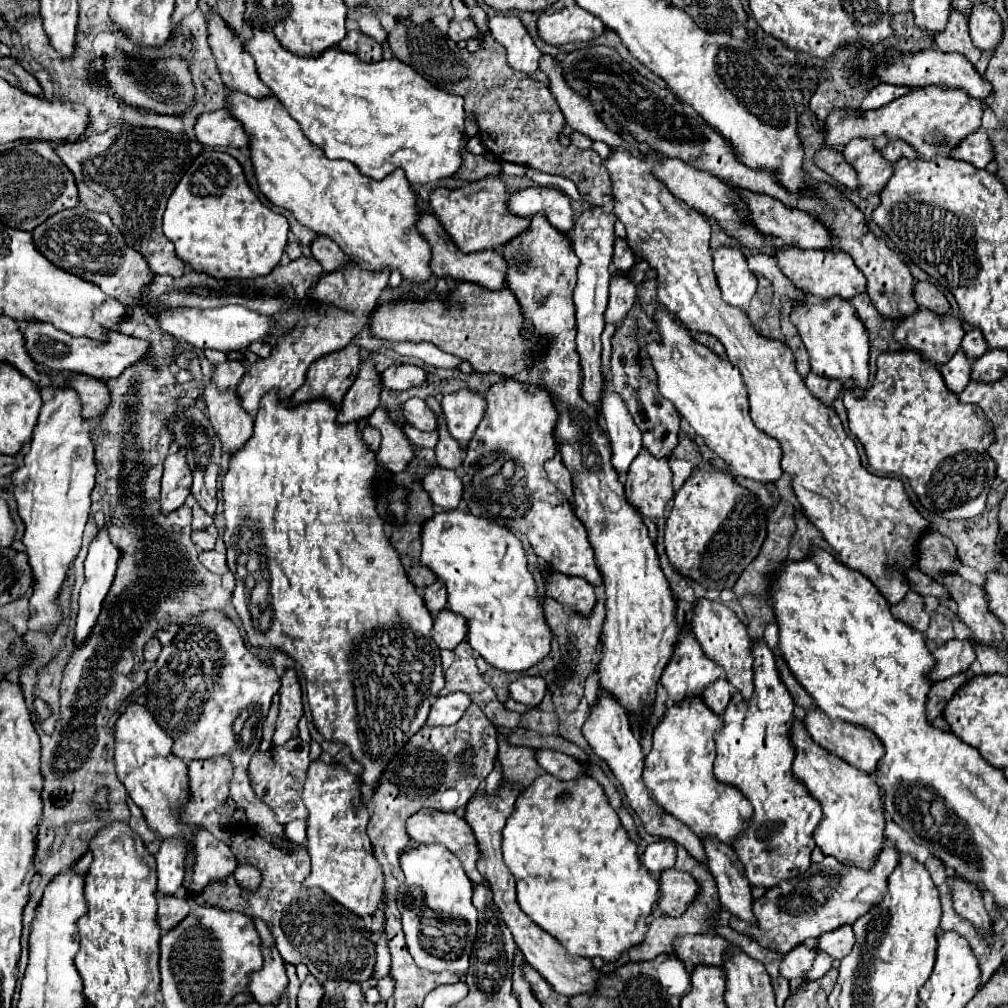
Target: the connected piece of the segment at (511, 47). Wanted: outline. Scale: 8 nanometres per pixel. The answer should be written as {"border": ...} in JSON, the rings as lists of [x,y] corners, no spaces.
{"border":[[[496,15],[488,21],[490,35],[500,45],[506,47],[508,53],[508,65],[516,73],[524,73],[530,77],[538,71],[538,57],[542,55],[524,25],[516,15]]]}

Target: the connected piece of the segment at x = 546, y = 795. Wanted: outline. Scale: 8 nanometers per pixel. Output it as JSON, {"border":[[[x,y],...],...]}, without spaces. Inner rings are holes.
{"border":[[[550,773],[536,777],[532,785],[518,795],[514,811],[506,819],[502,853],[504,863],[516,879],[518,905],[570,955],[616,961],[622,951],[644,939],[648,929],[646,917],[656,903],[658,881],[654,881],[638,861],[636,843],[628,837],[616,811],[610,807],[602,785],[592,777],[572,781],[560,781]]]}

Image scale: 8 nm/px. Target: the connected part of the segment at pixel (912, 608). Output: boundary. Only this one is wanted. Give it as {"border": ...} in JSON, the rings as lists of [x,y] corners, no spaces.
{"border":[[[910,591],[904,601],[900,601],[900,605],[892,607],[892,615],[920,633],[926,633],[928,629],[928,613],[924,611],[924,601],[914,591]]]}

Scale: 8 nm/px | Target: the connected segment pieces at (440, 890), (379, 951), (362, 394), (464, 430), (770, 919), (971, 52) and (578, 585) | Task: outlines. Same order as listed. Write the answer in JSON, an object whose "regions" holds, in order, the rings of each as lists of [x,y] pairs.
{"regions":[[[[418,845],[400,857],[406,875],[398,893],[406,947],[416,965],[428,971],[450,971],[466,975],[468,957],[476,939],[478,911],[472,905],[472,883],[456,855],[440,845]]],[[[385,923],[383,924],[381,938],[376,944],[376,964],[374,967],[374,974],[368,980],[369,985],[372,987],[376,987],[378,981],[388,975],[390,971],[391,956],[384,929]]],[[[364,361],[360,365],[360,373],[354,381],[354,385],[348,389],[340,411],[338,411],[338,423],[358,423],[366,417],[370,417],[380,401],[380,379],[378,373],[374,371],[374,363]]],[[[462,389],[458,393],[442,397],[442,411],[446,417],[448,431],[462,447],[462,451],[468,449],[468,443],[484,417],[484,409],[486,409],[484,397],[470,389]]],[[[884,845],[870,869],[846,865],[834,857],[824,857],[824,861],[812,863],[806,873],[768,889],[762,899],[754,901],[754,913],[760,929],[756,929],[756,925],[744,925],[744,921],[736,921],[736,917],[730,917],[730,927],[758,939],[762,947],[774,949],[782,955],[786,955],[806,939],[824,935],[818,939],[816,949],[826,951],[834,959],[842,959],[852,951],[854,945],[852,925],[844,923],[854,923],[856,919],[866,915],[872,905],[882,901],[882,897],[886,895],[886,879],[896,869],[898,857],[900,853],[894,845]]],[[[950,13],[950,19],[948,19],[948,25],[944,31],[940,31],[938,35],[934,35],[934,43],[940,51],[944,53],[962,53],[970,63],[978,63],[982,51],[976,49],[970,41],[970,35],[968,35],[968,19],[960,17],[960,13]]],[[[552,573],[546,577],[546,595],[562,603],[564,607],[572,607],[572,611],[588,617],[596,605],[594,589],[580,577],[568,577],[562,573]]]]}

